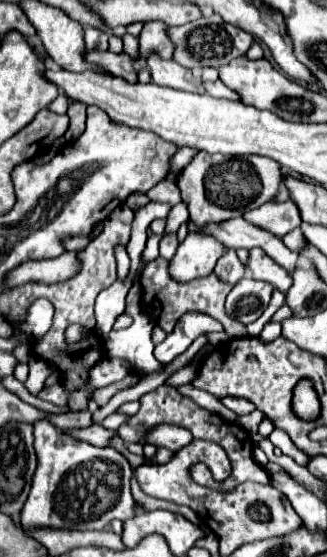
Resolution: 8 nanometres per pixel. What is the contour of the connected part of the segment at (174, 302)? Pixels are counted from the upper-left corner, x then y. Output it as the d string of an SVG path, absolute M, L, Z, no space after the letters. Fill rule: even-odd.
M155 258L153 262L149 262L143 270L143 276L141 276L141 286L143 286L143 306L149 310L149 314L157 320L157 324L167 332L171 334L175 324L179 322L179 318L187 312L203 312L211 318L217 318L227 336L229 338L241 338L241 336L247 336L247 330L245 330L245 324L237 322L235 318L229 318L225 314L225 298L227 294L231 292L231 284L229 282L223 282L219 280L215 274L211 276L205 276L205 278L197 278L197 280L191 280L191 282L183 282L183 284L177 284L171 276L169 276L169 260L165 258Z

